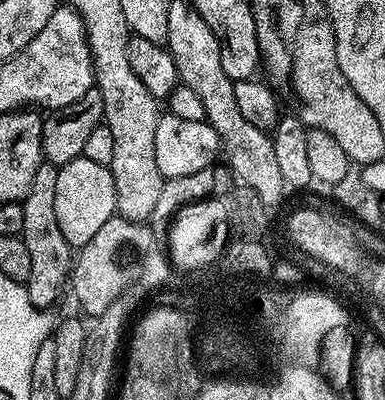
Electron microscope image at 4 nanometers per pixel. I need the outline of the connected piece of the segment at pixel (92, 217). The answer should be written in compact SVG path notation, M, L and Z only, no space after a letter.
M84 156L69 159L69 163L59 166L59 174L57 175L57 224L61 226L61 235L65 235L69 244L73 247L82 247L85 243L89 243L89 239L93 239L93 235L97 235L97 231L101 231L101 226L109 223L109 219L116 216L116 213L115 184L108 166L93 163L93 159Z

